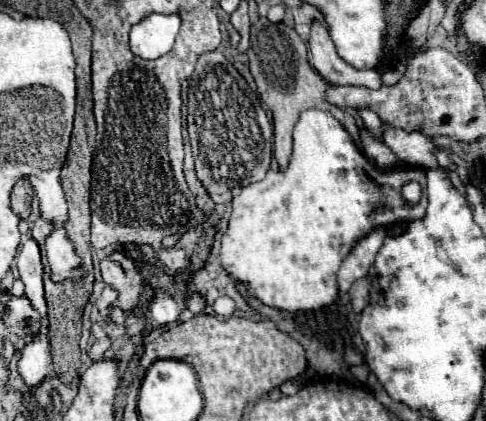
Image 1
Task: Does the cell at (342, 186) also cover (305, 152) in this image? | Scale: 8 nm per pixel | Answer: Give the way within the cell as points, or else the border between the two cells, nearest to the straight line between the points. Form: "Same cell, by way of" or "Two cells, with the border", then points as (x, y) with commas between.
Same cell, by way of (335, 185)

